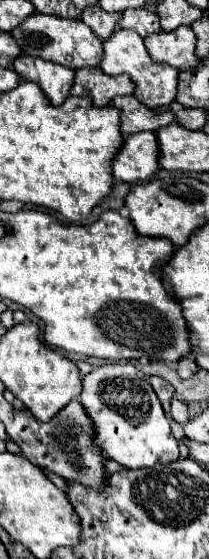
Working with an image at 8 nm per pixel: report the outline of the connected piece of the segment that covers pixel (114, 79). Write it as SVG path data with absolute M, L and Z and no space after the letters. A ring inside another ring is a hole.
M80 68L72 84L72 96L88 96L96 106L108 106L114 96L132 94L134 82L128 76L108 76L100 68Z

